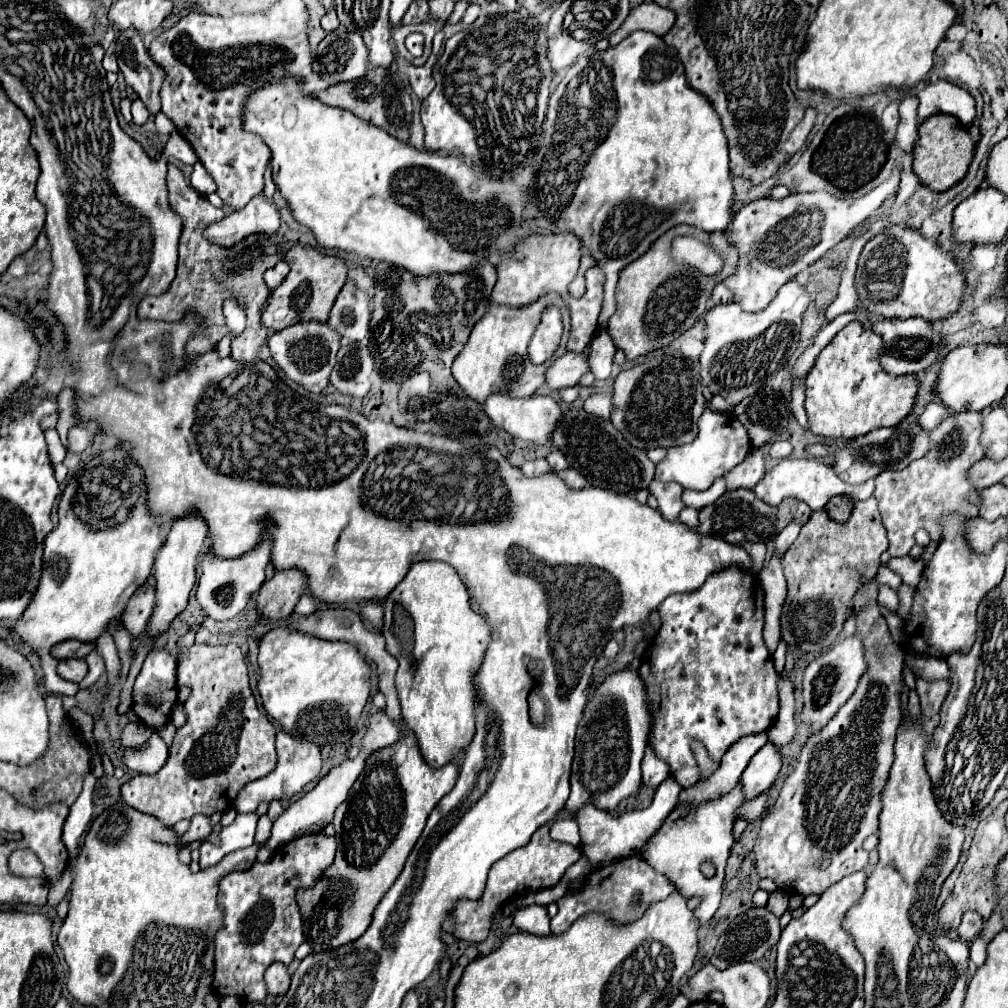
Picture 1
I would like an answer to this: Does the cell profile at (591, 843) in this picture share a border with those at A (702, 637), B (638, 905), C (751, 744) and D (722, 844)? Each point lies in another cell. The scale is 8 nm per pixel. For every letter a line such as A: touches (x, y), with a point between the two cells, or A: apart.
A: touches (676, 782)
B: touches (614, 861)
C: touches (678, 795)
D: touches (657, 828)

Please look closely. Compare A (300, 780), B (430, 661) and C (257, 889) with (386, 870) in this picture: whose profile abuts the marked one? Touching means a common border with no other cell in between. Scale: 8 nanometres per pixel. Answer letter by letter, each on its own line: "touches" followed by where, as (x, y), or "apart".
A: apart
B: touches (423, 755)
C: touches (312, 885)

